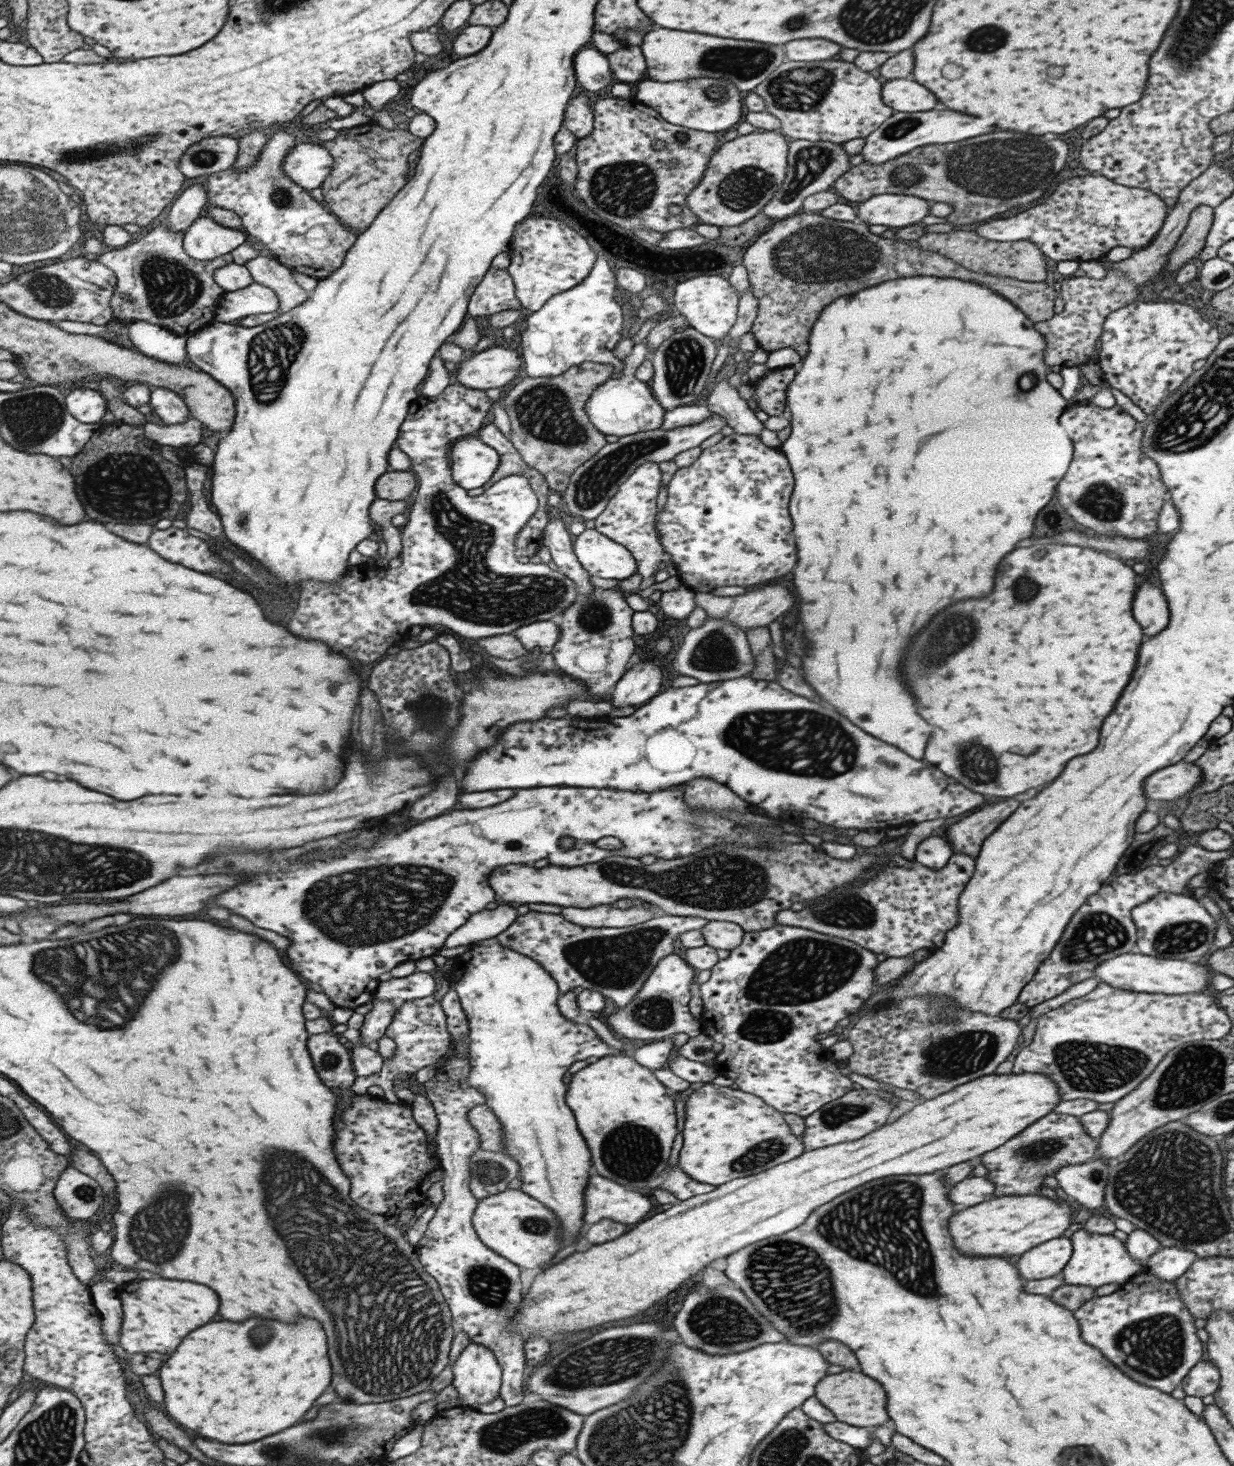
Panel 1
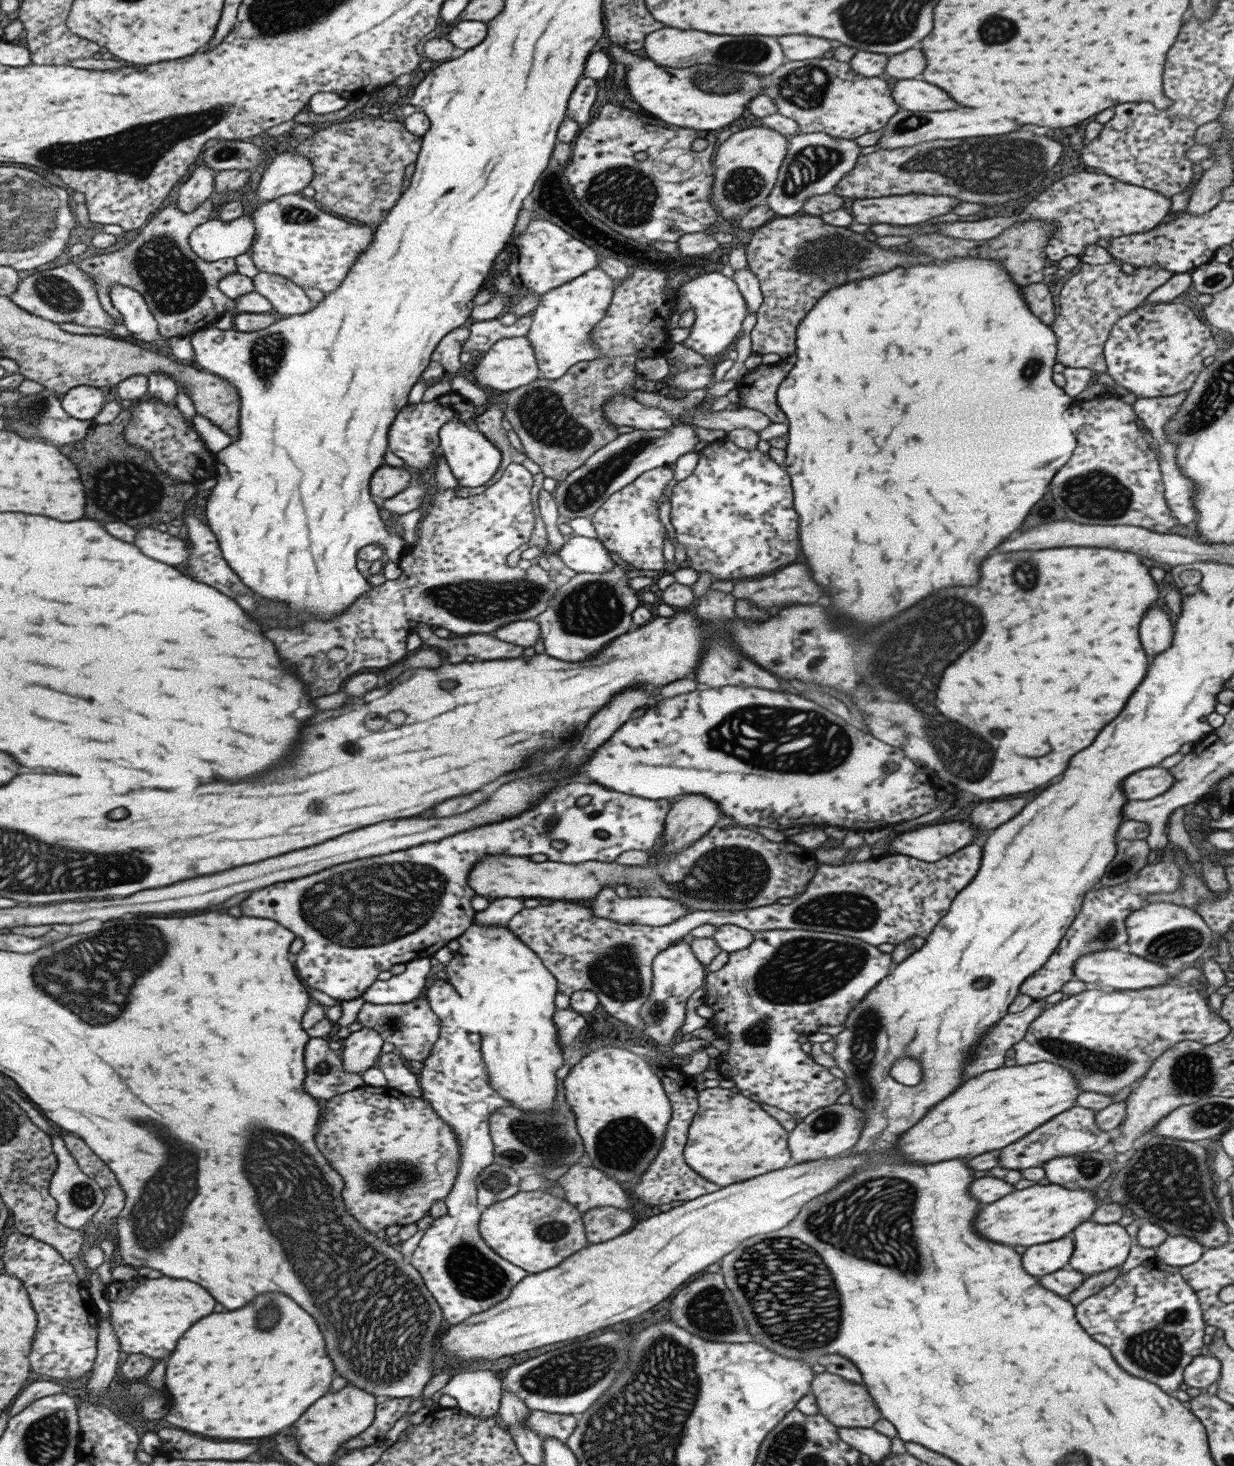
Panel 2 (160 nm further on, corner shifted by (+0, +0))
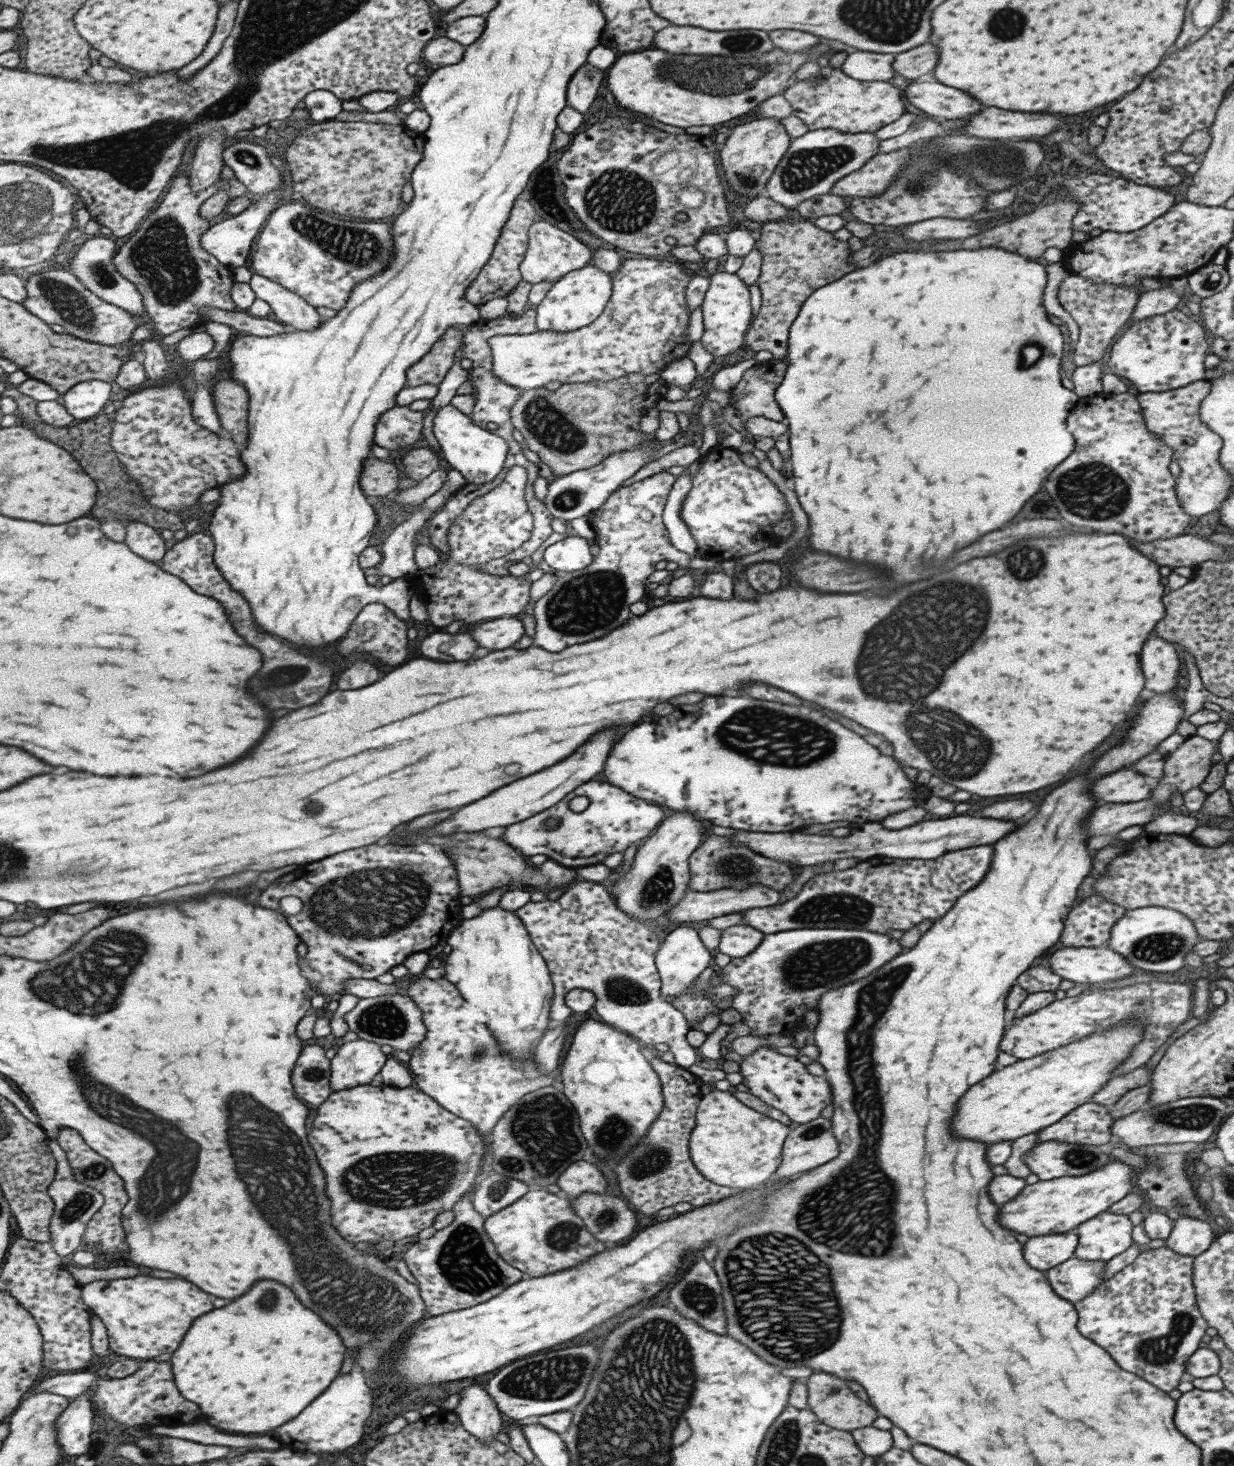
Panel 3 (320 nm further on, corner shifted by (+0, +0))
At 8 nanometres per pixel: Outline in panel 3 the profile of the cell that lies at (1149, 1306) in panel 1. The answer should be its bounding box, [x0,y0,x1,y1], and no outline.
[1072,1246,1208,1393]

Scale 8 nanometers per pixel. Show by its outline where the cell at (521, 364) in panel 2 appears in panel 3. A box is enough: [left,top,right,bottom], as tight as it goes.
[491,258,693,391]

